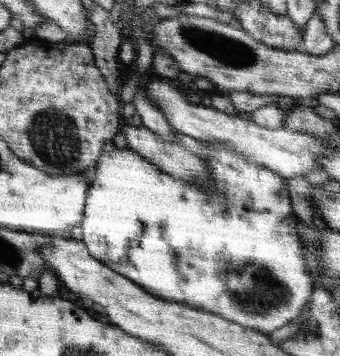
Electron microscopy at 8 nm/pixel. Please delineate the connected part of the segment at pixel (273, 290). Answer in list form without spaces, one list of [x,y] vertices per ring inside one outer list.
[[[207,142],[207,144],[209,156],[211,157],[203,160],[210,166],[212,186],[208,186],[208,188],[195,186],[194,182],[173,178],[170,174],[159,170],[157,166],[151,164],[139,153],[130,149],[121,151],[115,148],[111,152],[102,151],[96,165],[90,171],[92,176],[90,179],[90,189],[87,190],[87,198],[81,221],[82,241],[87,246],[89,254],[95,260],[111,267],[111,270],[122,274],[125,278],[132,280],[145,292],[149,292],[153,296],[161,296],[165,300],[177,300],[177,302],[183,302],[183,304],[189,304],[189,306],[195,306],[195,308],[201,308],[201,310],[209,310],[209,312],[218,314],[228,321],[236,322],[248,329],[255,329],[260,333],[268,335],[273,330],[281,328],[281,326],[286,325],[290,321],[298,321],[298,316],[301,314],[305,302],[307,302],[314,289],[314,283],[308,270],[306,270],[304,261],[306,257],[306,254],[304,254],[306,244],[304,242],[306,239],[302,238],[302,234],[297,229],[297,215],[293,212],[285,178],[275,174],[272,170],[255,164],[244,156],[239,156],[234,150],[229,150],[226,146],[222,146],[222,144],[210,144],[210,142]]]

